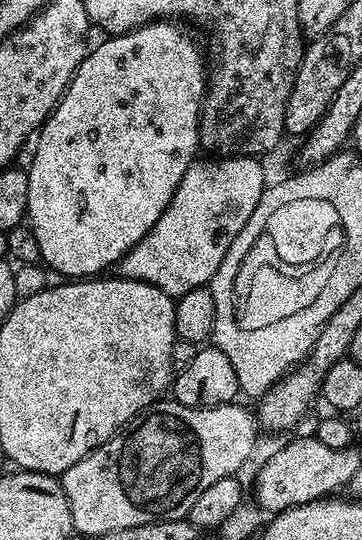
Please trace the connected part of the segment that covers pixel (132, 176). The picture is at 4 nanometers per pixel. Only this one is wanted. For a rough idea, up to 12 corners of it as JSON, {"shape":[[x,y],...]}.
{"shape":[[110,35],[36,133],[27,224],[93,278],[199,152],[207,60]]}

